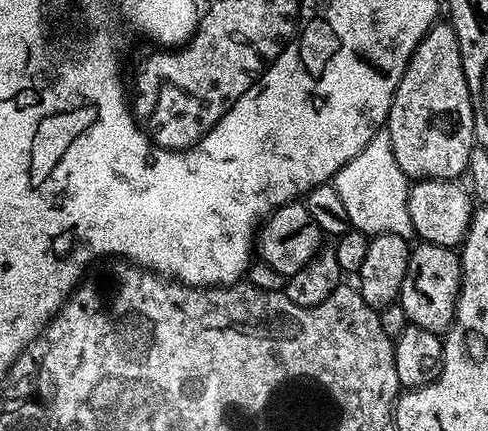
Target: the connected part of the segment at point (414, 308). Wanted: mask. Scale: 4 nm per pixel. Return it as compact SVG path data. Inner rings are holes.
M419 243L414 246L408 275L403 280L403 290L399 293L398 304L407 312L407 321L419 330L443 335L451 329L459 308L459 293L463 283L461 257L454 248L446 245Z

